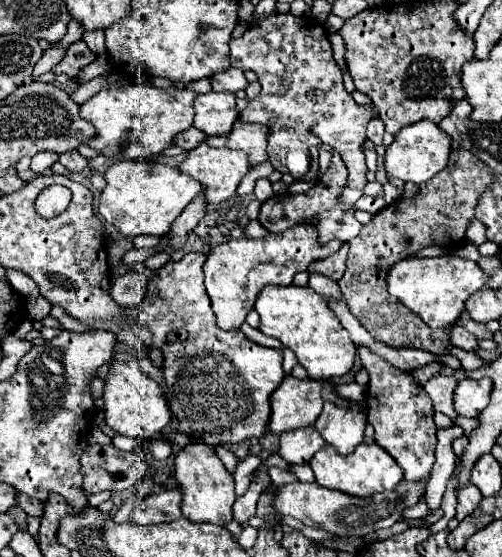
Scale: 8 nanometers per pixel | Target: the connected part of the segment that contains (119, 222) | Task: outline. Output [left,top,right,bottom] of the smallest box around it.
[99,161,201,237]

